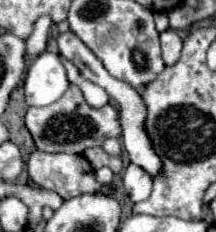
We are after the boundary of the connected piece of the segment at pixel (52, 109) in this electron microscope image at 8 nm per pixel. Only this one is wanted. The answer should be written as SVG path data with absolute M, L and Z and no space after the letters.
M70 86L66 94L44 108L28 108L26 112L26 128L30 130L38 150L44 152L68 152L68 154L82 154L90 146L100 146L104 138L118 138L122 128L118 120L118 110L116 106L102 106L102 108L90 108L82 92L76 86Z

